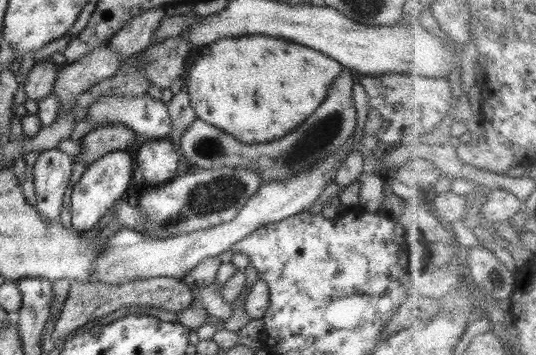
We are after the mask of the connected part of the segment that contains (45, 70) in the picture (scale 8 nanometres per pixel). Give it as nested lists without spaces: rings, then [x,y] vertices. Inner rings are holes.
[[[50,57],[37,61],[27,74],[27,81],[25,81],[27,98],[32,98],[37,102],[49,96],[52,93],[57,73],[58,68]]]

